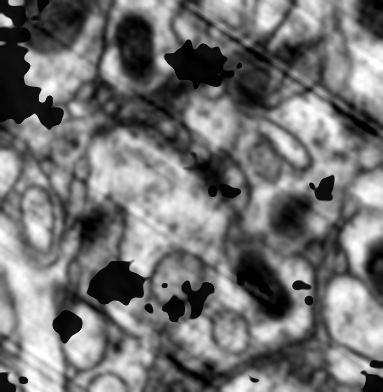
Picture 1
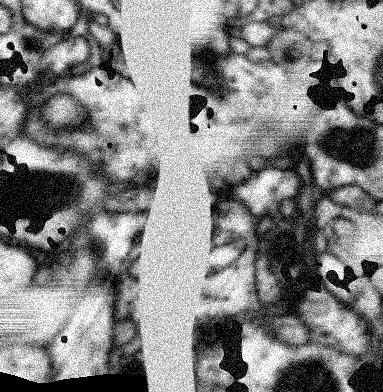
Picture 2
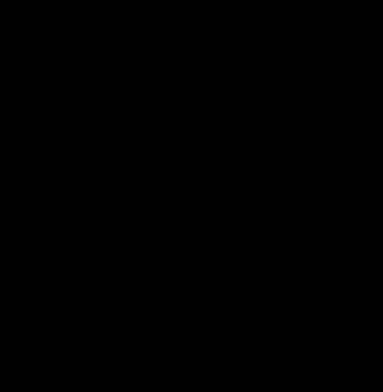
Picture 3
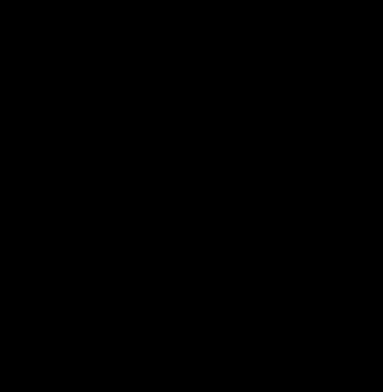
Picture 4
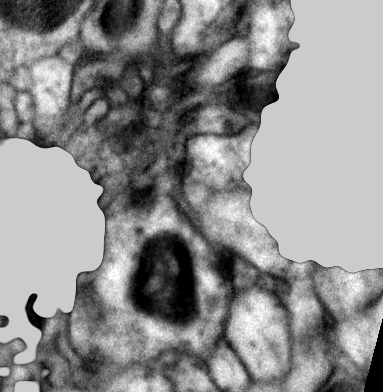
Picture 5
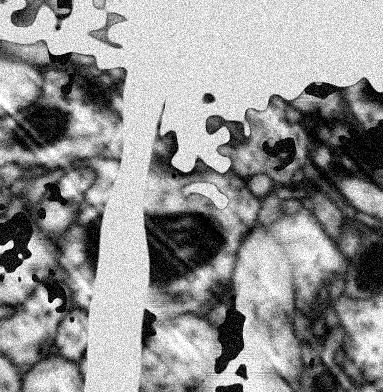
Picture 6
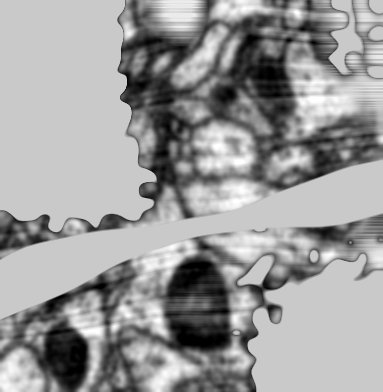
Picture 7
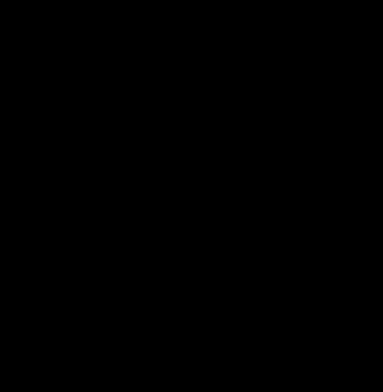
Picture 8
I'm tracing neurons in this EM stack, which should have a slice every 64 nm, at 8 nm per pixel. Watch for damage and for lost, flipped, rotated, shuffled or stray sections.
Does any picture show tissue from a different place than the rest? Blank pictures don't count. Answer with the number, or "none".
none

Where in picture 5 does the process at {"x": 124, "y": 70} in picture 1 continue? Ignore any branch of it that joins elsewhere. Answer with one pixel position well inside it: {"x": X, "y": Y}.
{"x": 126, "y": 20}

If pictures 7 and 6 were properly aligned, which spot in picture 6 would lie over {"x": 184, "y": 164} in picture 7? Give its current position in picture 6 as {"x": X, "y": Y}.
{"x": 280, "y": 207}

